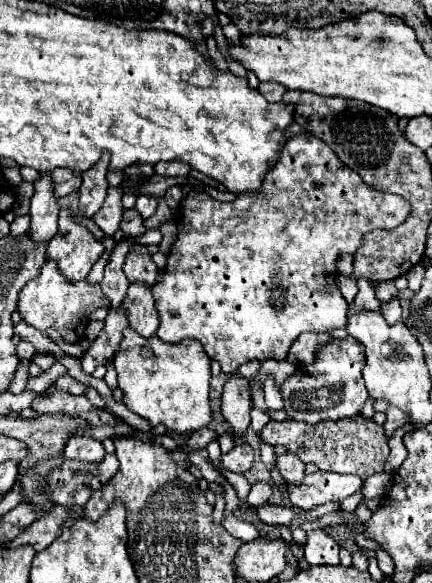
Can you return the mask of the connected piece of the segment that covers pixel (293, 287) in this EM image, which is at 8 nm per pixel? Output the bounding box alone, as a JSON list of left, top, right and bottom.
[152,134,410,374]

